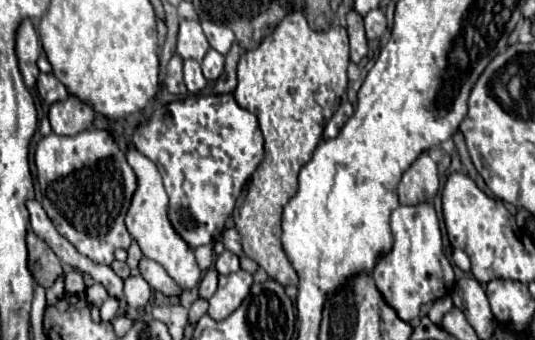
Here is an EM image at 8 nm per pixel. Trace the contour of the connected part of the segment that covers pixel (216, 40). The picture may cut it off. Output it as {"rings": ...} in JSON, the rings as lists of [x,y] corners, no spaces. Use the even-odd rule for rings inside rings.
{"rings":[[[201,21],[201,25],[203,25],[203,31],[205,31],[207,39],[209,39],[209,45],[215,51],[225,55],[231,49],[231,45],[235,43],[235,35],[233,35],[233,31],[229,27],[217,25],[213,21]]]}

